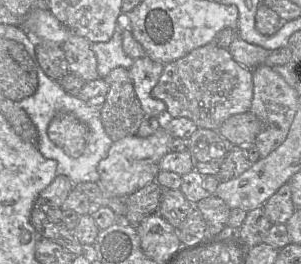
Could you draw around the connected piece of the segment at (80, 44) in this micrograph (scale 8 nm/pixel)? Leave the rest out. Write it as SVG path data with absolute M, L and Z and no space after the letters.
M70 33L61 48L68 62L69 72L82 78L85 82L99 78L96 55L89 40Z

